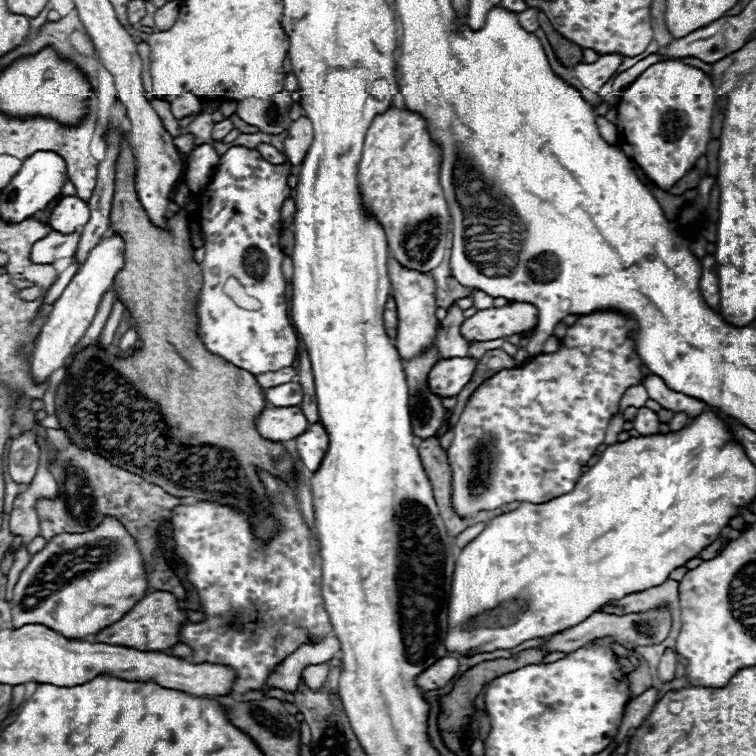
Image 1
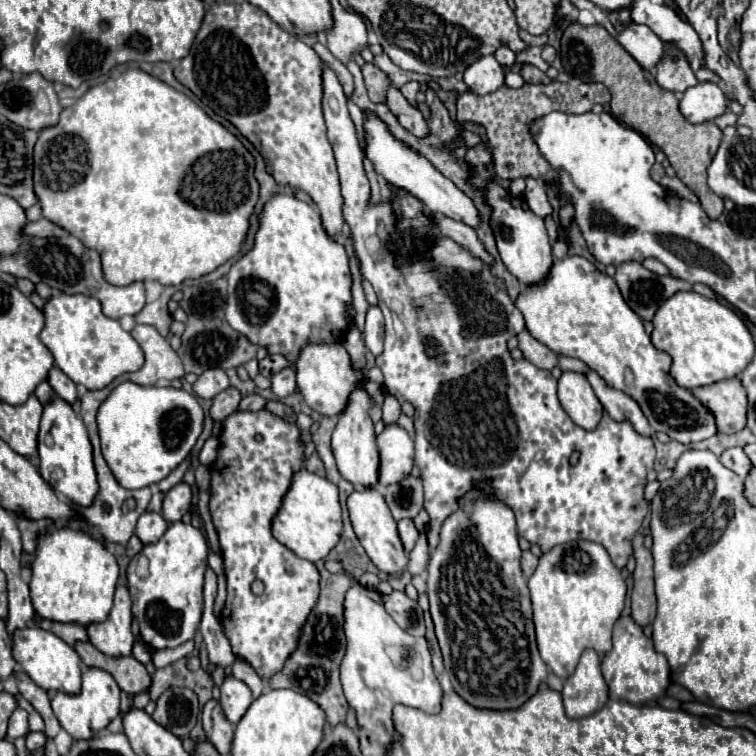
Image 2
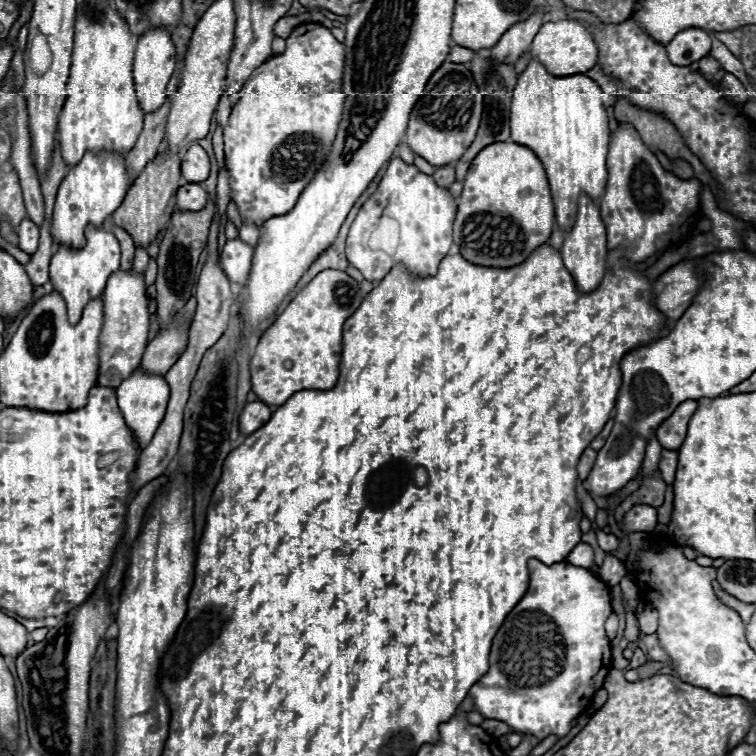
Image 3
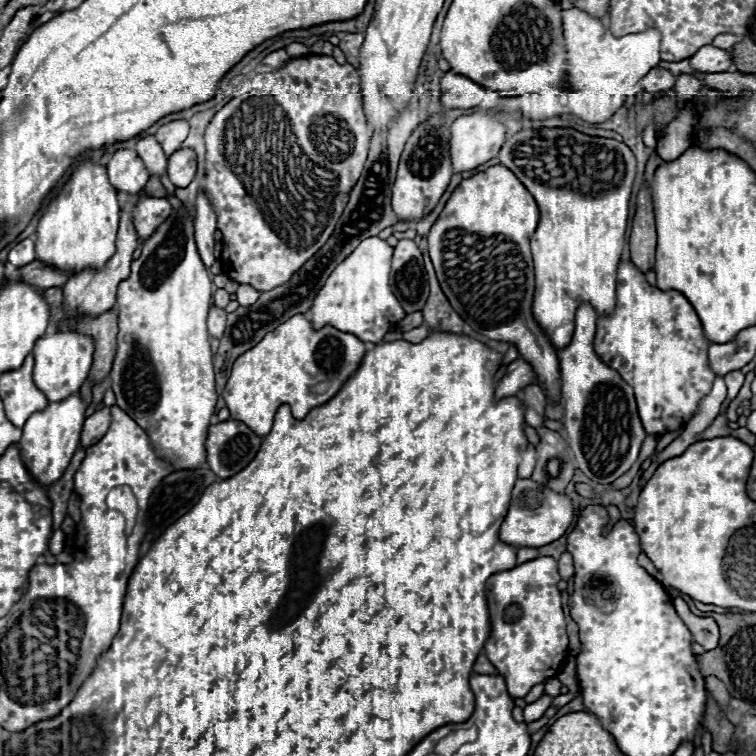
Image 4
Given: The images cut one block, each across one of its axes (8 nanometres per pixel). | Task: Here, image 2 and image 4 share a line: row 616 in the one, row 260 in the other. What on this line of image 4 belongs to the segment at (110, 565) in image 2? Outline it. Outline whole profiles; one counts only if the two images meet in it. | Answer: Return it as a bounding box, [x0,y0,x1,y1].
[38,158,120,272]

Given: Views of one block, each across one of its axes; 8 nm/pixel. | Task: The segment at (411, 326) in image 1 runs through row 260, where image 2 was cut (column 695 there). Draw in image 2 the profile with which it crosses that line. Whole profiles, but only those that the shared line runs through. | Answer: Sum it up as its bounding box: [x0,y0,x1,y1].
[692,378,746,434]

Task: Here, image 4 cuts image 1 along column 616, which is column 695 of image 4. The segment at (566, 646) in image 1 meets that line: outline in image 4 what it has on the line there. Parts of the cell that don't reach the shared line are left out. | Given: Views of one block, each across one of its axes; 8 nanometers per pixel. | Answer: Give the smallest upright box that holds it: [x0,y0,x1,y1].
[674,598,720,652]

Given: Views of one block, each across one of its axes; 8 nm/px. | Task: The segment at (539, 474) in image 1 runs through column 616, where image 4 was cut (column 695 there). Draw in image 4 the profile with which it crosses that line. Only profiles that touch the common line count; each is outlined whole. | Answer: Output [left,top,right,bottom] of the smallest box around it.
[594,260,714,436]

